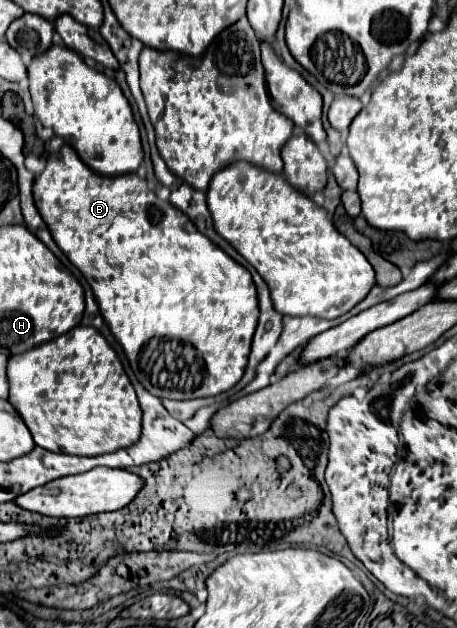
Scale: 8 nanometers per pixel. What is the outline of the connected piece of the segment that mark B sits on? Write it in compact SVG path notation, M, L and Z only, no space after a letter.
M63 144L57 154L51 154L47 158L45 170L35 178L35 182L33 182L33 198L35 198L35 206L37 206L39 214L41 214L41 218L45 220L45 224L47 224L53 240L57 242L57 246L71 260L71 264L81 270L85 280L91 284L93 294L95 294L97 304L99 304L99 310L101 310L107 326L111 328L113 336L123 346L123 350L127 354L127 360L129 360L137 380L153 396L171 398L171 400L191 400L191 398L215 396L215 394L227 392L229 388L233 388L241 380L241 376L245 372L245 366L247 366L251 338L253 338L253 332L257 328L257 318L259 318L259 312L257 312L257 290L255 290L255 284L251 280L251 274L247 272L247 268L243 268L233 258L229 258L219 246L215 246L207 236L203 236L179 208L173 208L169 202L159 200L155 196L155 192L149 190L145 178L139 178L135 172L133 174L121 174L121 176L99 176L99 172L93 172L77 156L77 152L69 144Z

